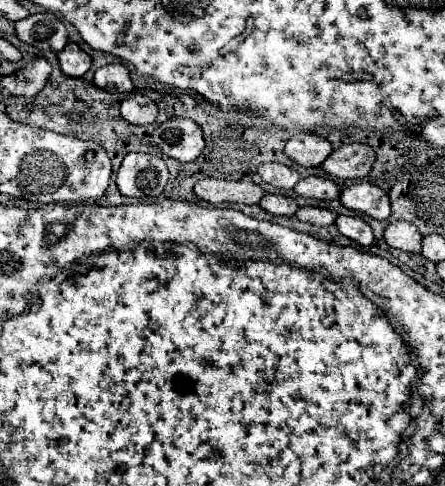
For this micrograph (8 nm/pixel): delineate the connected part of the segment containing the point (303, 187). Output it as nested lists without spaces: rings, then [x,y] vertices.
[[[315,175],[303,177],[293,189],[295,189],[297,195],[311,197],[311,199],[331,201],[331,199],[337,199],[339,197],[337,185],[331,179],[321,179],[321,177],[315,177]]]

